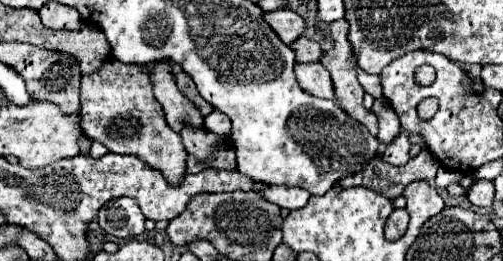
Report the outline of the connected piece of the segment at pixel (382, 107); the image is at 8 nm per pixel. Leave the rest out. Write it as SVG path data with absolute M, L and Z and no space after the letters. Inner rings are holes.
M375 99L375 103L373 103L373 107L371 107L371 111L377 115L377 119L379 119L379 133L377 133L377 139L381 141L381 143L391 143L397 135L399 135L399 131L401 131L401 125L399 125L399 117L395 115L395 111L393 111L393 107L387 103L387 99Z

